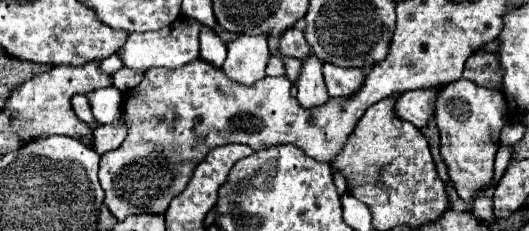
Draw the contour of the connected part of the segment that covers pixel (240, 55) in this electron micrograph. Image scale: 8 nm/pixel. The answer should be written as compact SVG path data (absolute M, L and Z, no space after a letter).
M239 36L227 44L223 72L227 78L249 86L265 76L267 60L267 36Z

